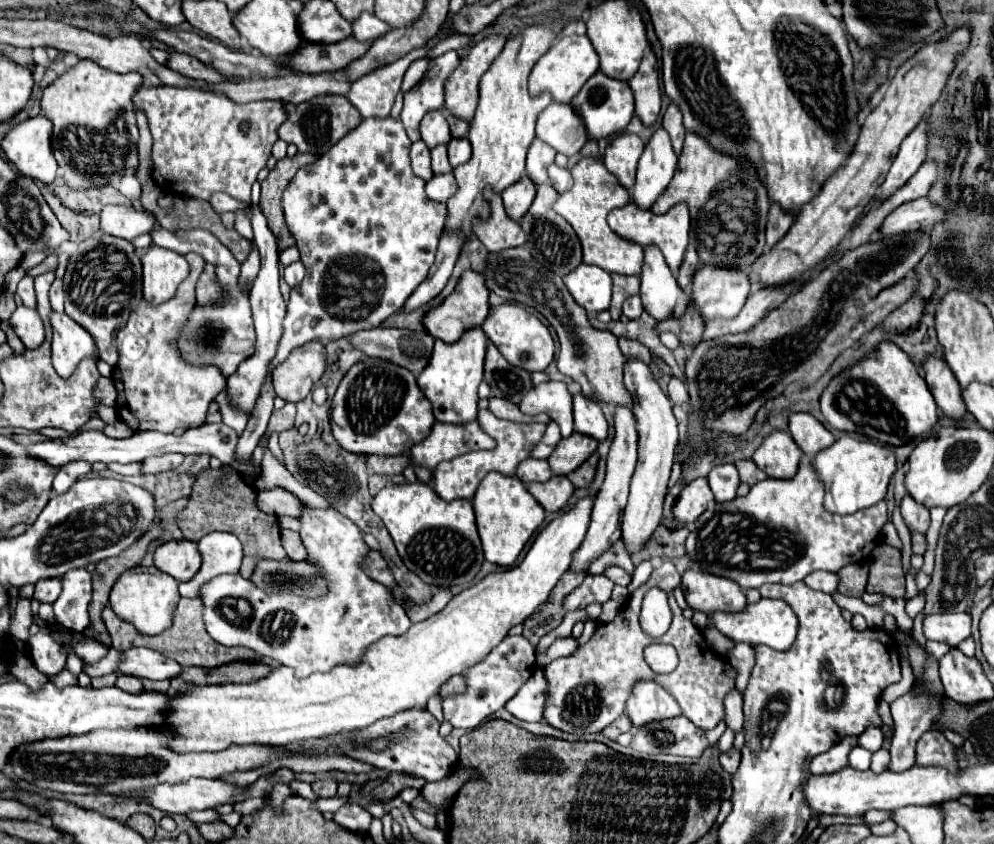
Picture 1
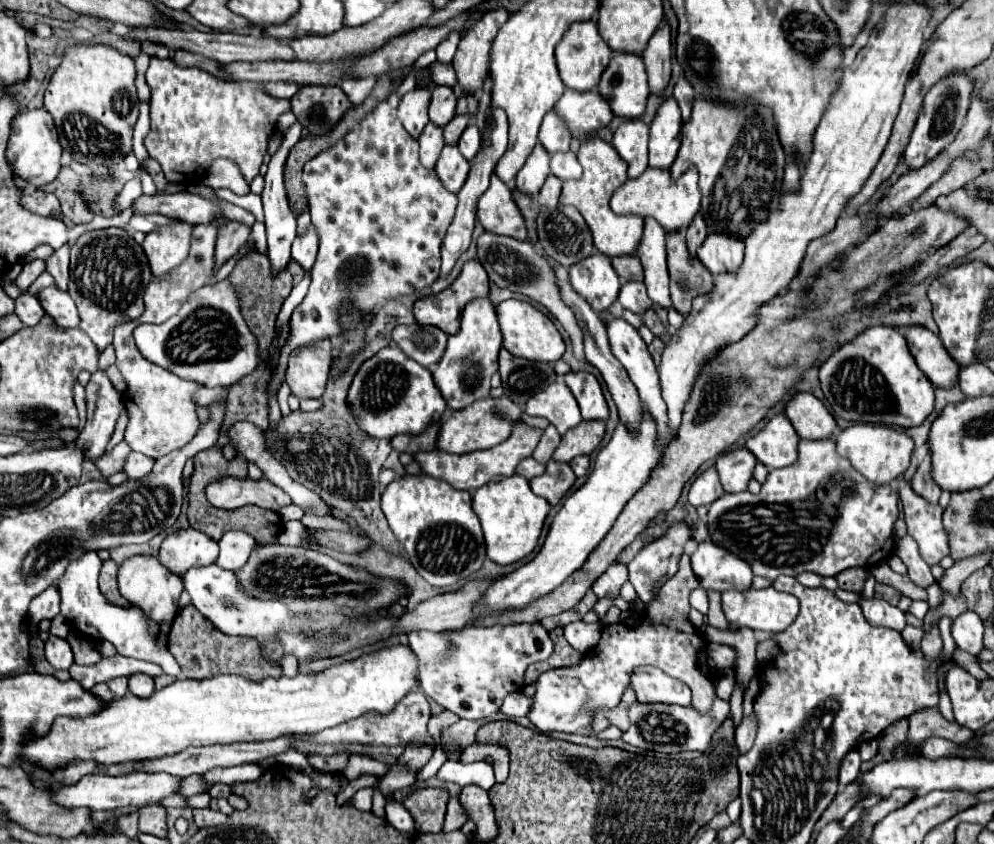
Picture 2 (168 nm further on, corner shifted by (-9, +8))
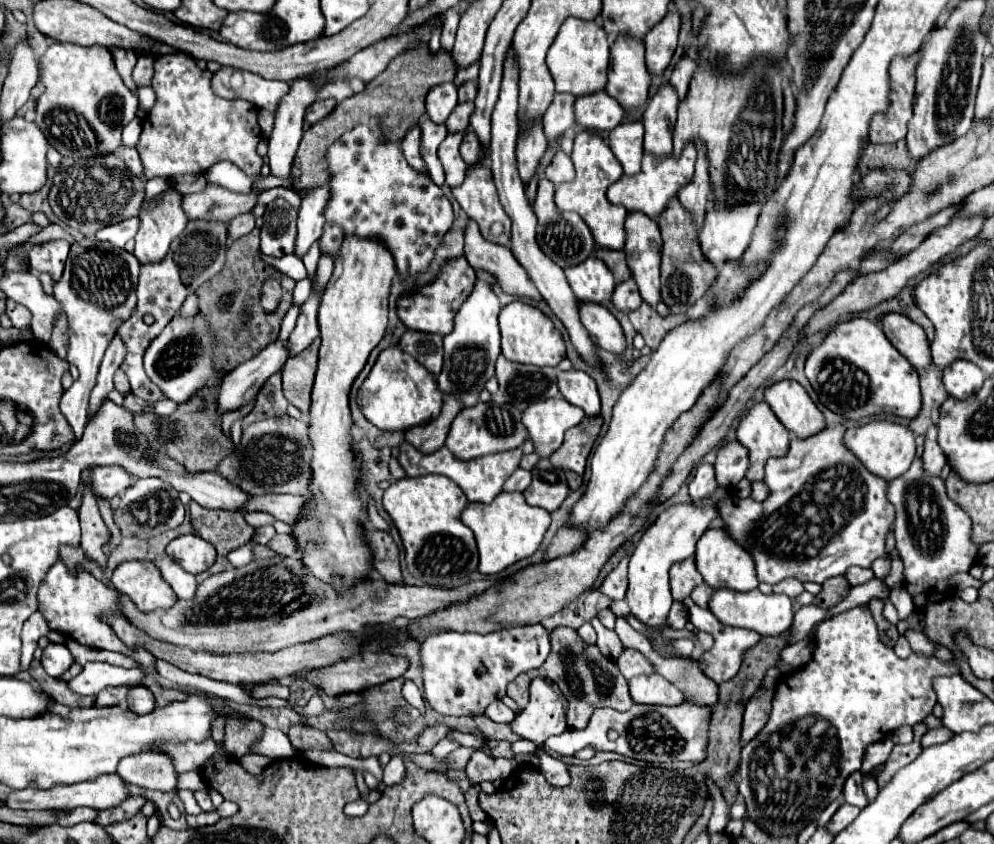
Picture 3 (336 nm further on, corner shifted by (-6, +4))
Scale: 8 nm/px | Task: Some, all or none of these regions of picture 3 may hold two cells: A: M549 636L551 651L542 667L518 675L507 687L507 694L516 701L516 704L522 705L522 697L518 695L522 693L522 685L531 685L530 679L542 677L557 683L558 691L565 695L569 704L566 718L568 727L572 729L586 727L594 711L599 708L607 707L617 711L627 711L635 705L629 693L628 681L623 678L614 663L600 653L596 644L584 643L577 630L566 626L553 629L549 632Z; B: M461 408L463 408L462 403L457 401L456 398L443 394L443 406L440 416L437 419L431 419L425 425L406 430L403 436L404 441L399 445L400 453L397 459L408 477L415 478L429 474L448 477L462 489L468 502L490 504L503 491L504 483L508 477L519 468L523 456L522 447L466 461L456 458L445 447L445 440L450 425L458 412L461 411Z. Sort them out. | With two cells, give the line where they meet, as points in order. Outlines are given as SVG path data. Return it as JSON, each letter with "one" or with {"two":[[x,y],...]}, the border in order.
{"A":"one","B":{"two":[[404,441],[426,453],[444,446]]}}

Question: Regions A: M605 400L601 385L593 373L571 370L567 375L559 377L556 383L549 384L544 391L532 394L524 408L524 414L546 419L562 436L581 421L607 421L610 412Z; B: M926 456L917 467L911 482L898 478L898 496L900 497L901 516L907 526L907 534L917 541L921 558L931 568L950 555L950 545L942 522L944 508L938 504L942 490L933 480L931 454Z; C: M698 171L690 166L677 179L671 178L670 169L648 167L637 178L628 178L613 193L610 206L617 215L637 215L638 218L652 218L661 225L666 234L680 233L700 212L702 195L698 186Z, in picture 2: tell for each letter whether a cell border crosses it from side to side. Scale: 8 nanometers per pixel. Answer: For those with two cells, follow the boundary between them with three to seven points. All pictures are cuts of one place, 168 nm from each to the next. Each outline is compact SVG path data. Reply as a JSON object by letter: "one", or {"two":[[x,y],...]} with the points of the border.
{"A":{"two":[[561,377],[561,380],[576,400],[580,415],[584,420]]},"B":{"two":[[911,482],[911,487],[916,492],[927,501],[937,504]]},"C":"one"}

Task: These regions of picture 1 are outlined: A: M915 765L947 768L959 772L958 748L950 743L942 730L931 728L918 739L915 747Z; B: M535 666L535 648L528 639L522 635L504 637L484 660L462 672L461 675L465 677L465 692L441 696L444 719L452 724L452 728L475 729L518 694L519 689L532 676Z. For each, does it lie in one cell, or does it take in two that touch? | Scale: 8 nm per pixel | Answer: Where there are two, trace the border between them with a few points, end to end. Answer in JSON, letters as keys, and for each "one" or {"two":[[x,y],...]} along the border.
{"A":"one","B":"one"}

